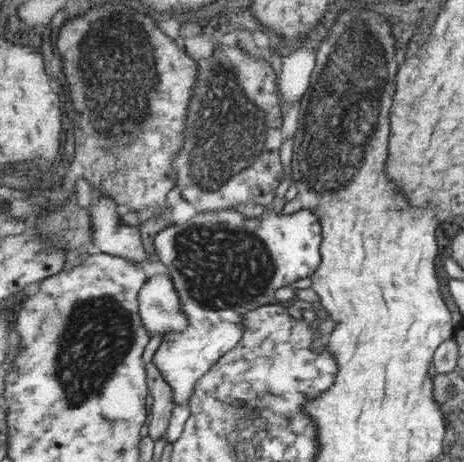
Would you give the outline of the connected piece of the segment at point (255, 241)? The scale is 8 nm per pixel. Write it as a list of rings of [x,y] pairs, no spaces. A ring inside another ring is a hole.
[[[234,208],[227,210],[221,209],[219,211],[203,211],[202,213],[197,212],[193,218],[189,218],[189,220],[182,224],[175,223],[174,225],[165,227],[165,229],[155,235],[153,244],[155,244],[157,256],[169,268],[169,274],[171,274],[170,280],[173,282],[174,290],[177,290],[177,294],[180,295],[181,307],[183,307],[187,318],[189,318],[187,327],[183,331],[169,331],[169,333],[163,335],[163,341],[152,359],[157,369],[161,370],[161,373],[164,374],[165,381],[169,382],[171,389],[173,389],[173,402],[175,402],[175,405],[179,405],[179,403],[189,402],[189,397],[193,395],[193,389],[195,389],[195,383],[209,371],[215,362],[240,345],[241,340],[244,338],[243,320],[245,320],[247,313],[266,305],[274,305],[275,290],[279,290],[281,286],[289,287],[289,284],[291,282],[295,283],[295,280],[311,277],[320,268],[321,223],[320,218],[311,209],[301,209],[291,214],[265,209],[260,216],[257,214],[256,217],[252,218],[243,216],[241,212],[235,211]]]

